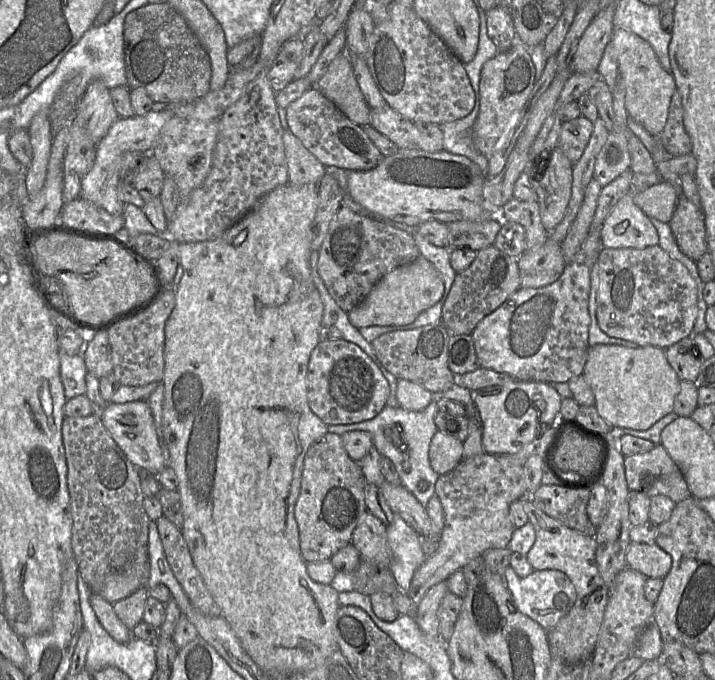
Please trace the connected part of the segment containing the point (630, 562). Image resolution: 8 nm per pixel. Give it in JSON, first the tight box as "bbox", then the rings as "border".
{"bbox":[626,544,671,578],"border":[[[629,544],[626,552],[627,567],[642,573],[647,578],[664,578],[671,568],[671,556],[657,544]]]}

